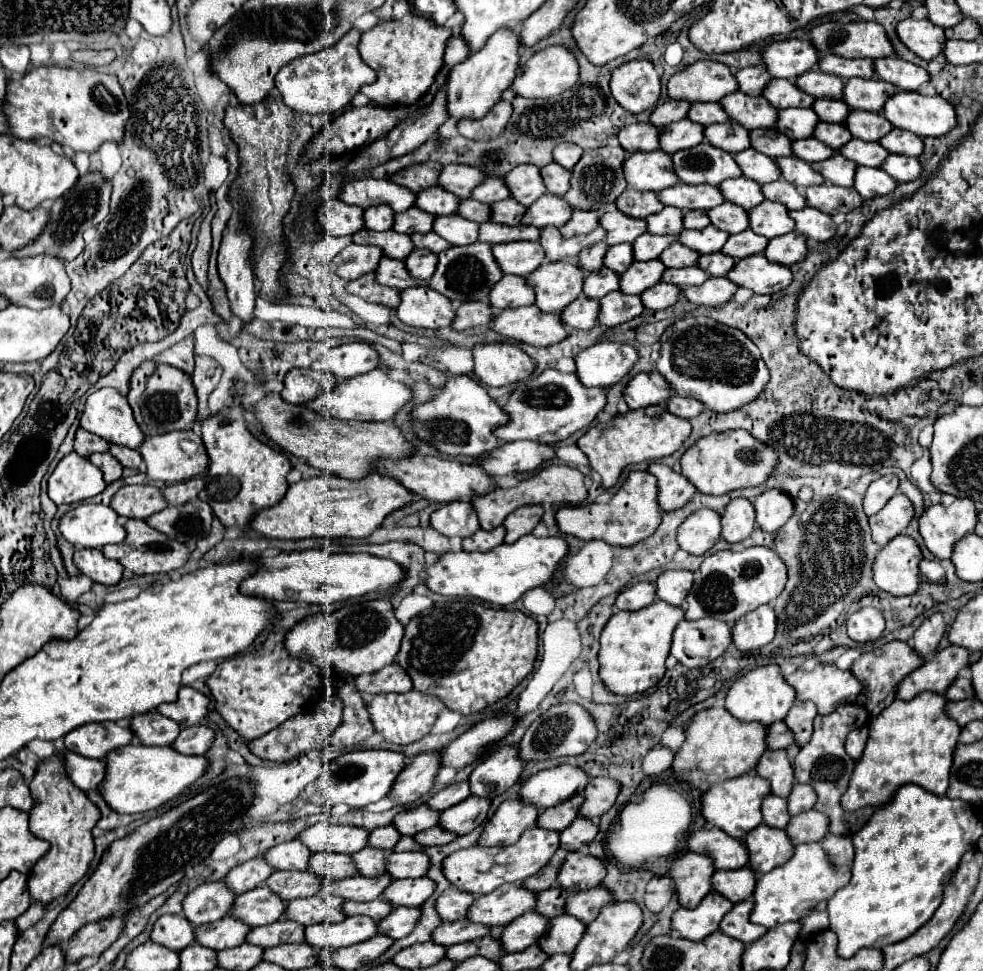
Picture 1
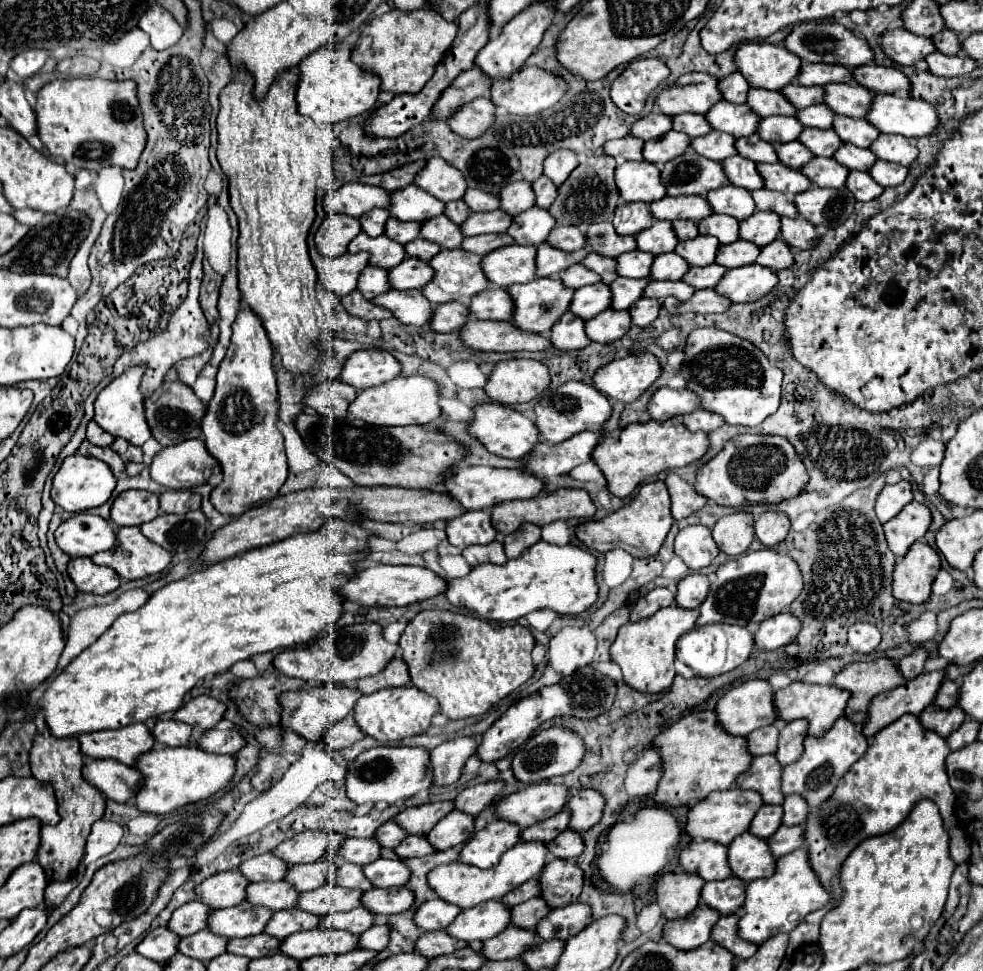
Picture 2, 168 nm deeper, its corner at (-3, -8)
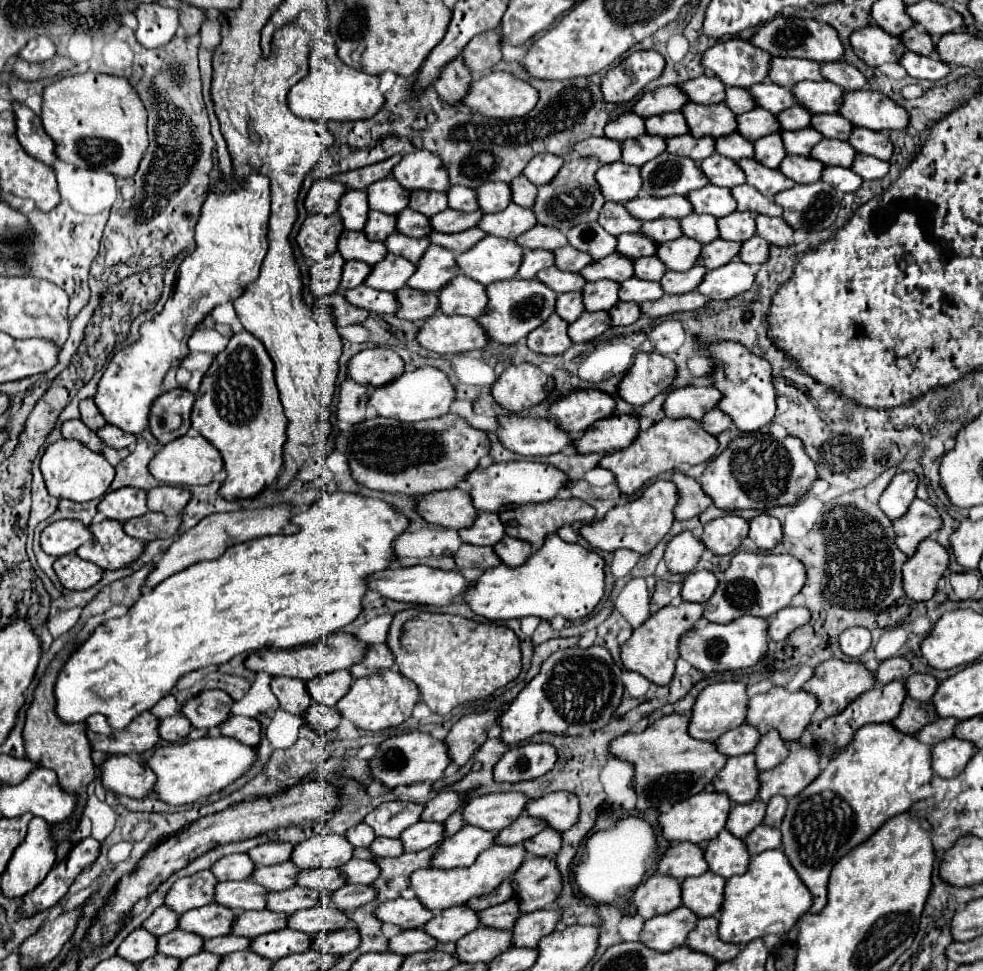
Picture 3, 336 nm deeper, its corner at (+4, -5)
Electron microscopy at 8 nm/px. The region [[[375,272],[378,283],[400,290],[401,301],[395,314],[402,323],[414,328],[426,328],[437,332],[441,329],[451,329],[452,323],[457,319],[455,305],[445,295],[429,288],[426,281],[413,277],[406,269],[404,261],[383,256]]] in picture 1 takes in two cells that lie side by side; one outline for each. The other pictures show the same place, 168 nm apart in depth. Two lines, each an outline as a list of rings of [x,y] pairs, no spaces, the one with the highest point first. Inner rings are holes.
[[[383,256],[375,272],[378,283],[394,289],[405,290],[407,287],[429,286],[426,281],[413,277],[406,269],[404,261],[396,258]]]
[[[429,286],[407,287],[400,295],[395,314],[405,325],[439,332],[457,319],[452,301]]]

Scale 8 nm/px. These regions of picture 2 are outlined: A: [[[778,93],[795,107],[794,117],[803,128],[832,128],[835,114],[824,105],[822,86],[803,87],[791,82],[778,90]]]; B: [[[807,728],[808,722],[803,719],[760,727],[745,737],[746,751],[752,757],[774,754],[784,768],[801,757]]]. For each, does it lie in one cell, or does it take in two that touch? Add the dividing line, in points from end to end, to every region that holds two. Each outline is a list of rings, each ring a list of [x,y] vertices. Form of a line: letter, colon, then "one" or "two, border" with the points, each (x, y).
A: two, border (823, 103), (815, 103), (796, 110)
B: two, border (780, 725), (777, 739), (774, 753)

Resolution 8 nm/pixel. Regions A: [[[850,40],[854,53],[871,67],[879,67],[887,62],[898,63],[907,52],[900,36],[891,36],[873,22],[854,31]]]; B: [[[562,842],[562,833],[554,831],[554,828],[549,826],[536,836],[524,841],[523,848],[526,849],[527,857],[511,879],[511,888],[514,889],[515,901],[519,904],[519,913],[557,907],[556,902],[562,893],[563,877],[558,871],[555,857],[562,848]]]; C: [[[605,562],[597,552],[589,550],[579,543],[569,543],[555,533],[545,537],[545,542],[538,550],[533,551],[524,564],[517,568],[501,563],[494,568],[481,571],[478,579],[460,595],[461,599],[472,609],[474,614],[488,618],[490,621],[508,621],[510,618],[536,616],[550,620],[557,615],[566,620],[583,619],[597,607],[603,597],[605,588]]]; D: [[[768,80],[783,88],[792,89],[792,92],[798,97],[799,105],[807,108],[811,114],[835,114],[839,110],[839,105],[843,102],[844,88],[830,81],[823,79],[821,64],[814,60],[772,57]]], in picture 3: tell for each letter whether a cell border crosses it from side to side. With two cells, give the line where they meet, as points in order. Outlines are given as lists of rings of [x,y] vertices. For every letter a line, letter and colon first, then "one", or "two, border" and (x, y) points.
A: one
B: two, border (527, 855), (547, 856), (554, 859)
C: one
D: two, border (822, 80), (802, 80), (793, 89)

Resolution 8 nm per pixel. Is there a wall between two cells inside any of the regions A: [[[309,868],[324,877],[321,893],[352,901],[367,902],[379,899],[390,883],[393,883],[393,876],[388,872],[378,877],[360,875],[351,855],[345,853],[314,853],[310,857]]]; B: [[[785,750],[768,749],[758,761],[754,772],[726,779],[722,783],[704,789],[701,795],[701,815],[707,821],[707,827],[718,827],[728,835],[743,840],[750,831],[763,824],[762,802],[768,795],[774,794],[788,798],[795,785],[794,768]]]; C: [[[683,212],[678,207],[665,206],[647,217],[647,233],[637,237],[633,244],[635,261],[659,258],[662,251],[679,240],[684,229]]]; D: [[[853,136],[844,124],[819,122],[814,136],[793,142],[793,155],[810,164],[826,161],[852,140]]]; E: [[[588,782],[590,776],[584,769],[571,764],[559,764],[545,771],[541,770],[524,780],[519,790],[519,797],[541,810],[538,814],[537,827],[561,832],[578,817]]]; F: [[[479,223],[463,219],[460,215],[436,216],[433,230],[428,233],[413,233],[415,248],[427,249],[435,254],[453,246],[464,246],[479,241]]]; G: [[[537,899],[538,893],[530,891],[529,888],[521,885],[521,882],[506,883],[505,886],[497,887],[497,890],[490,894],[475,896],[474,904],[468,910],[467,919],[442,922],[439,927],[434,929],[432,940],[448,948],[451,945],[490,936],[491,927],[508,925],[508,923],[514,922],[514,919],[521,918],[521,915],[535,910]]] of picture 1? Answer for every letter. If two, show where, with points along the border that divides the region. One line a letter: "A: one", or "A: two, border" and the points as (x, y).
A: two, border (358, 874), (339, 880), (325, 880)
B: two, border (754, 772), (768, 781), (771, 793)
C: two, border (647, 233), (663, 234), (678, 234)
D: two, border (812, 136), (819, 138), (828, 146), (838, 151)
E: two, border (584, 790), (582, 789), (569, 798), (541, 810)
F: two, border (433, 231), (443, 238), (453, 245)
G: two, border (467, 919), (487, 925), (490, 928)

